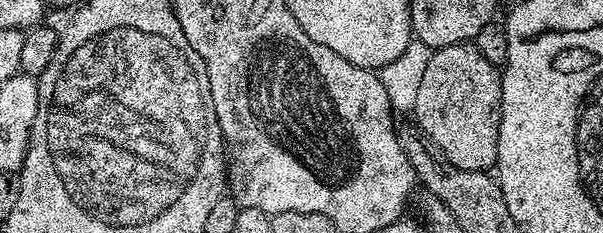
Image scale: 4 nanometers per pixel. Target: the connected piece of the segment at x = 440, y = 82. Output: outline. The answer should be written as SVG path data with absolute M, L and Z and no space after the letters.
M470 42L434 50L424 78L421 79L420 90L417 91L412 117L422 135L441 152L444 159L452 162L452 166L473 172L493 169L498 162L498 131L502 117L501 71L492 62L488 62L488 58L484 58L484 54L480 54L480 50L476 50Z

